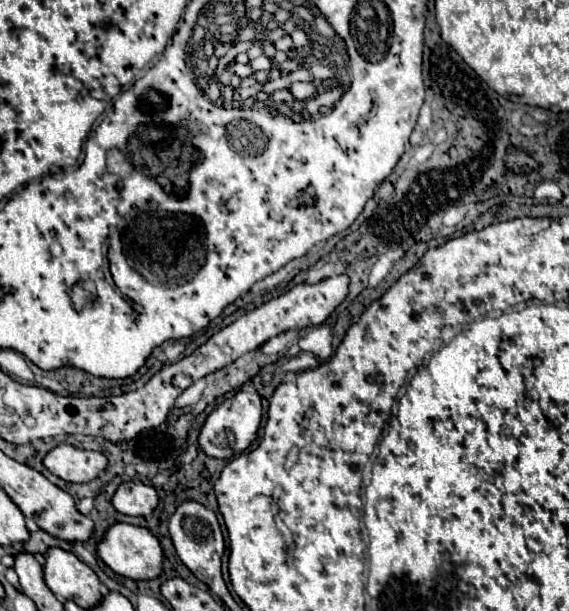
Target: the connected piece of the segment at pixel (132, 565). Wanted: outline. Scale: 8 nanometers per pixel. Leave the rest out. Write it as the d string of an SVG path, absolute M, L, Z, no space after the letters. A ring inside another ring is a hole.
M113 523L103 533L103 539L97 543L97 555L117 575L133 579L133 581L157 579L163 573L163 559L165 559L163 547L161 547L157 535L147 527L129 525L129 523Z

